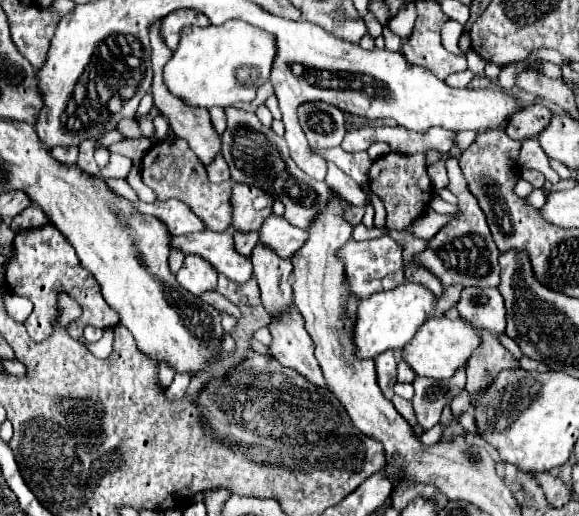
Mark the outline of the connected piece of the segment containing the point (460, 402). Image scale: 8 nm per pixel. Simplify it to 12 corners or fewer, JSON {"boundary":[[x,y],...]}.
{"boundary":[[466,392],[452,400],[452,416],[460,420],[468,408],[470,398]]}

